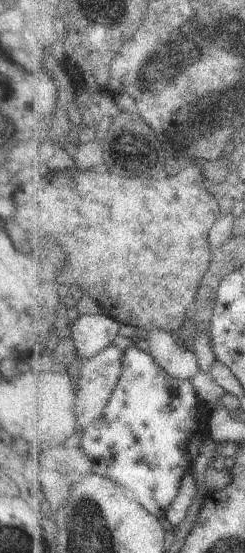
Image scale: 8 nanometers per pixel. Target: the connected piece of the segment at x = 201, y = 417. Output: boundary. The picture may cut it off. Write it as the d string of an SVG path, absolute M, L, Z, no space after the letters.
M131 346L123 357L123 377L111 397L106 413L79 439L84 453L92 462L92 472L113 479L127 489L130 496L159 517L166 517L177 499L185 475L194 469L203 443L210 437L209 419L216 406L201 401L192 379L177 379L167 373L152 352Z

